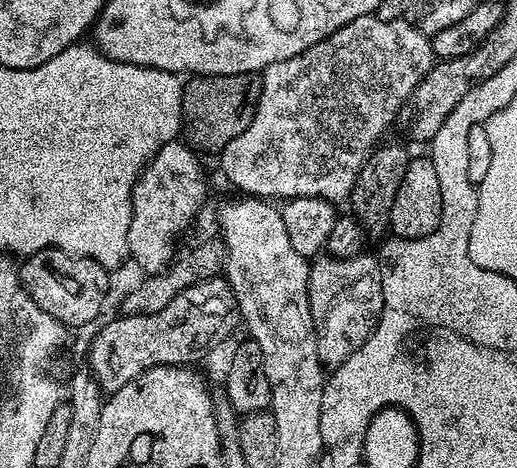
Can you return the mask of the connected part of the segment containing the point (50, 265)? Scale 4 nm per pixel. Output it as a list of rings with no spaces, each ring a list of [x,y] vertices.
[[[49,247],[25,256],[20,263],[20,274],[28,297],[32,297],[32,301],[36,301],[36,305],[40,305],[40,309],[44,309],[44,313],[52,313],[52,317],[56,317],[56,321],[60,321],[67,329],[82,327],[85,323],[92,322],[106,307],[105,295],[108,293],[109,285],[108,271],[107,268],[91,259],[70,255],[58,247]]]

